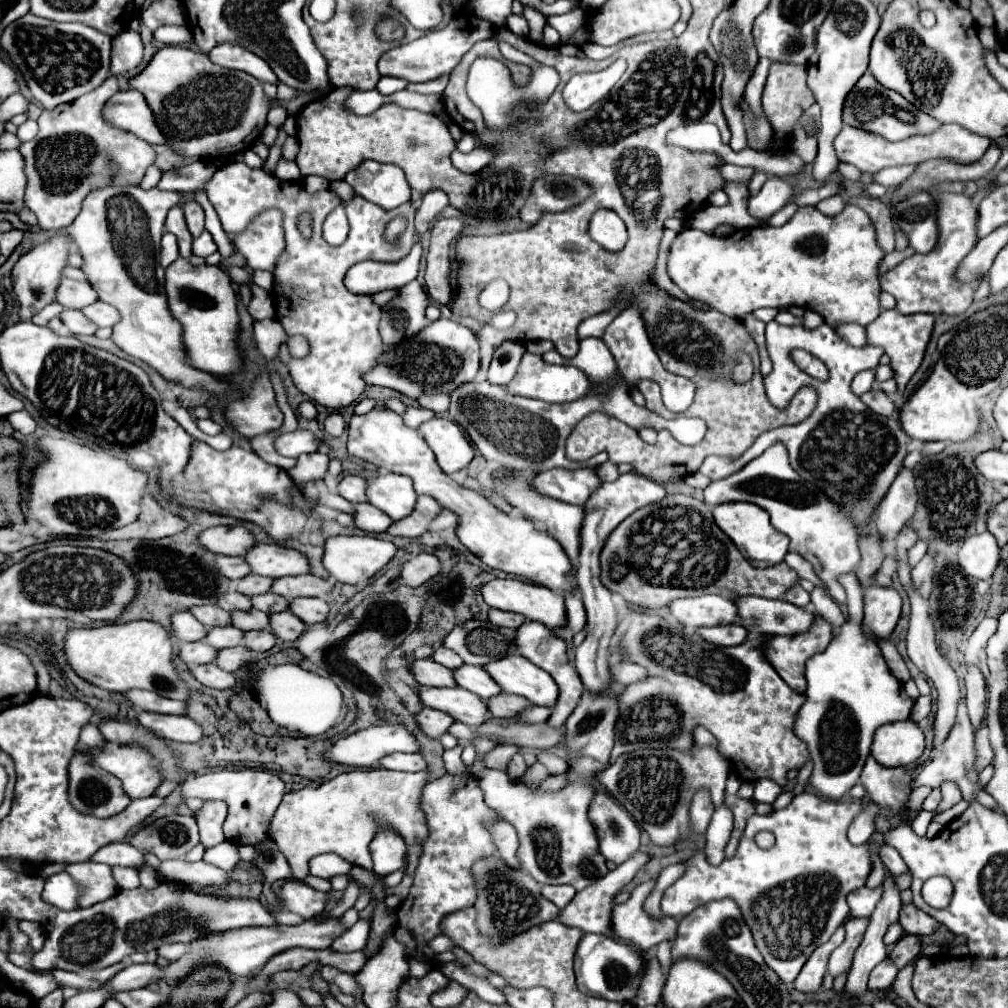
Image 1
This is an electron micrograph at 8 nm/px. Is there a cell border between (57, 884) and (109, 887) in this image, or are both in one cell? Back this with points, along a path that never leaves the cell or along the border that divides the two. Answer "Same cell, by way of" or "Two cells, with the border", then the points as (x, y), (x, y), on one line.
Two cells, with the border (65, 870), (70, 874), (70, 877), (72, 877), (72, 879), (79, 885), (80, 888), (80, 894), (77, 900), (77, 908)

